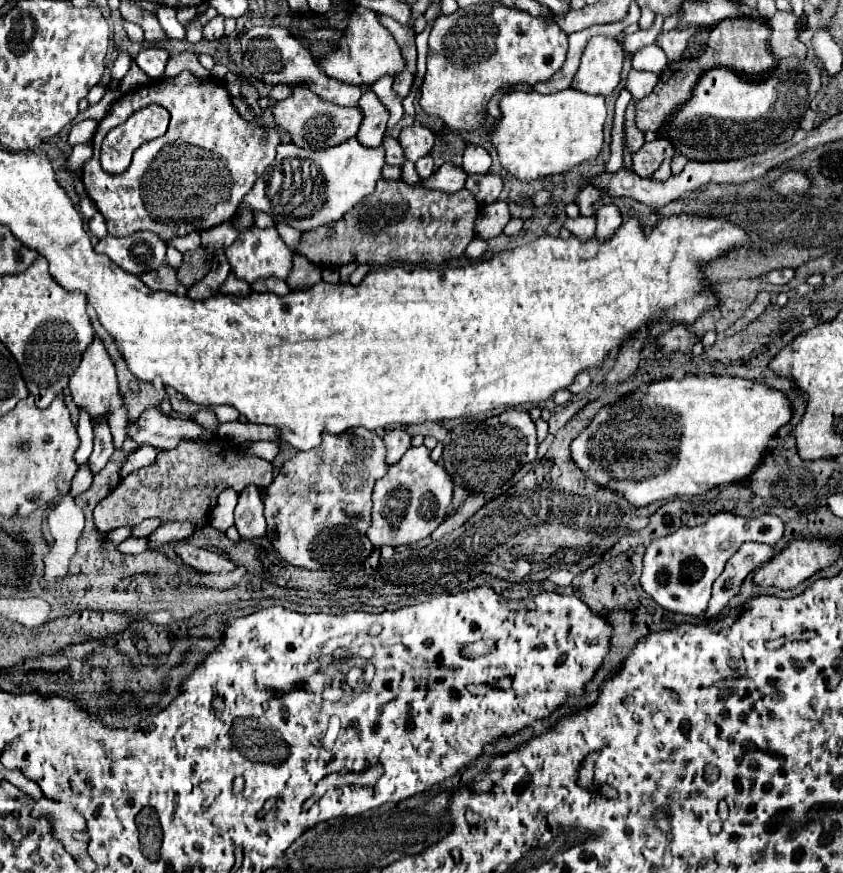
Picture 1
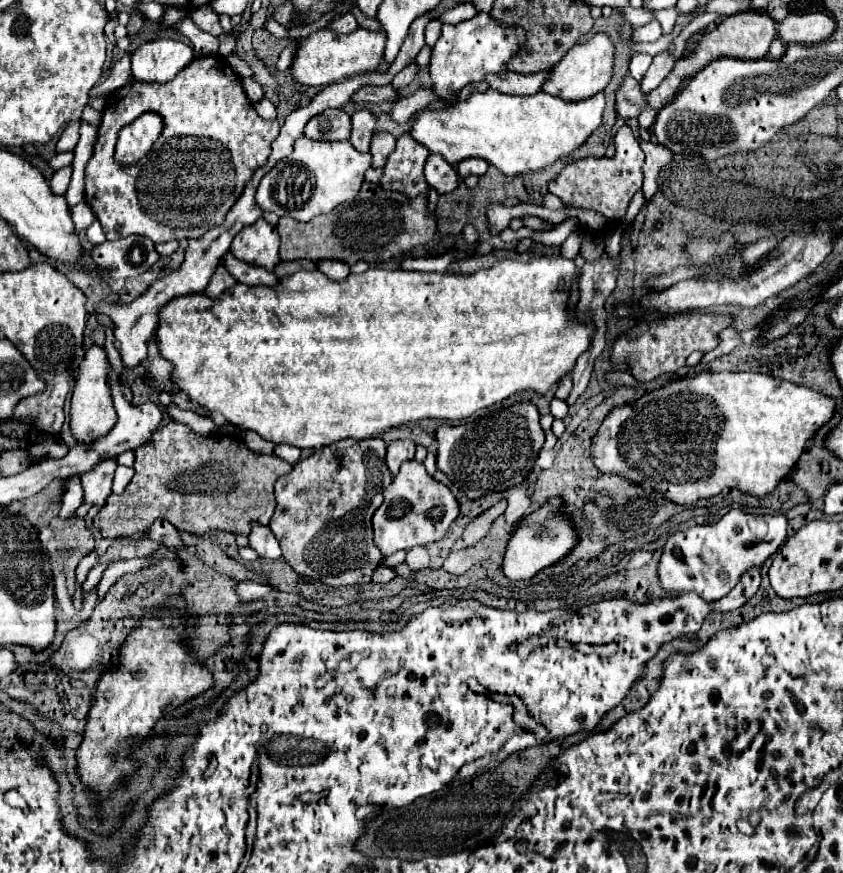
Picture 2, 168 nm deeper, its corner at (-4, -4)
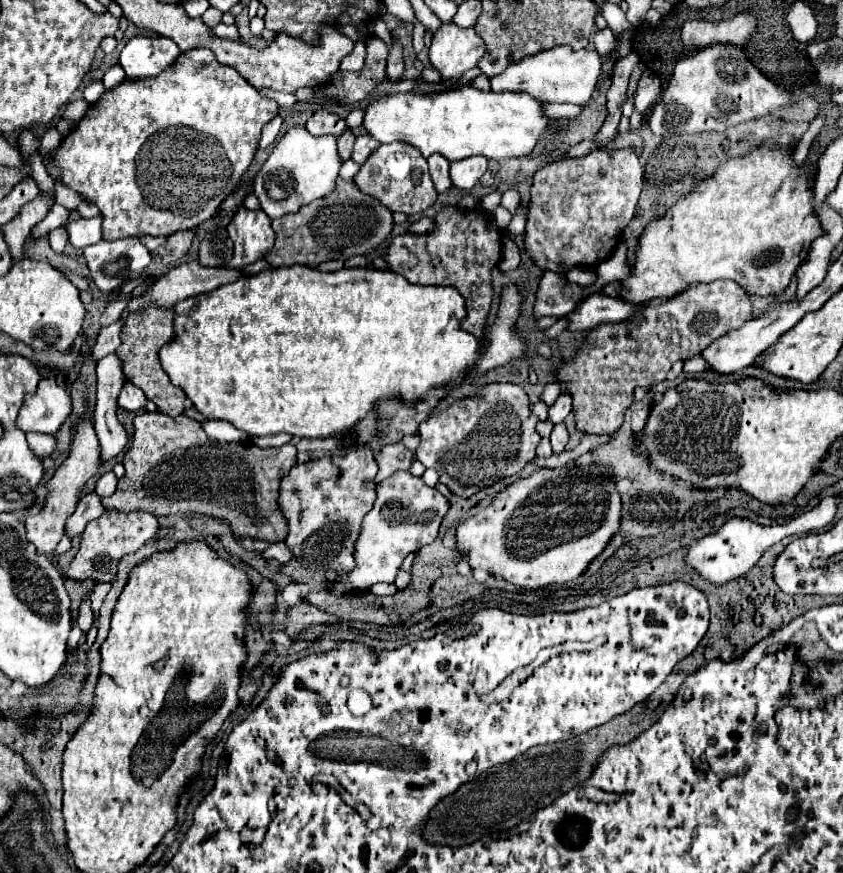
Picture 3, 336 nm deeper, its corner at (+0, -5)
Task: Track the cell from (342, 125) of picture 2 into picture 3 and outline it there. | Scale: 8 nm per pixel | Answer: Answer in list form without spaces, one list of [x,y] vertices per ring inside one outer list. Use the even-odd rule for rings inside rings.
[[[326,109],[316,111],[308,121],[306,121],[306,129],[312,135],[334,135],[338,137],[344,129],[346,129],[346,121],[342,117],[338,117],[336,113],[330,113]]]

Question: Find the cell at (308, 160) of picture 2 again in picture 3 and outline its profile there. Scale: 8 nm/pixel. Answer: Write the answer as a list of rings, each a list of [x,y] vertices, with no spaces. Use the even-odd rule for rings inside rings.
[[[292,127],[272,149],[254,177],[254,195],[270,219],[298,213],[302,205],[322,199],[334,191],[344,161],[340,159],[336,137],[314,137],[304,127]]]

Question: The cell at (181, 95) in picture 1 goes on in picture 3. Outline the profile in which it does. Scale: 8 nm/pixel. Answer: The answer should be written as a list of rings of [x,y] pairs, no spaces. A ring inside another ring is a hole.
[[[192,49],[180,55],[180,59],[176,59],[176,63],[172,67],[168,67],[168,71],[164,71],[164,75],[158,75],[156,79],[138,79],[138,81],[122,81],[118,87],[106,91],[90,109],[88,113],[78,121],[74,133],[70,133],[64,141],[62,147],[56,151],[56,155],[52,159],[44,159],[44,163],[50,169],[50,175],[56,177],[60,173],[62,181],[72,187],[74,191],[78,191],[82,195],[84,201],[96,205],[100,209],[102,215],[102,235],[106,241],[116,241],[122,237],[170,237],[172,233],[178,231],[192,231],[194,227],[202,225],[204,221],[212,219],[220,207],[220,203],[234,193],[234,189],[238,187],[242,175],[248,171],[258,145],[260,145],[260,131],[262,127],[278,113],[278,105],[276,101],[268,101],[260,95],[260,91],[256,87],[252,87],[236,69],[228,67],[228,65],[220,65],[214,57],[212,51],[208,49]]]

